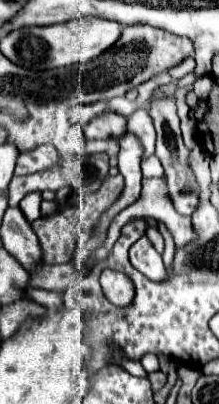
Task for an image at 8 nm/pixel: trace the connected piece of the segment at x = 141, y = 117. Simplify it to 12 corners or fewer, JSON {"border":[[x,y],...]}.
{"border":[[142,107],[128,119],[128,131],[138,135],[144,155],[154,155],[156,131]]}

